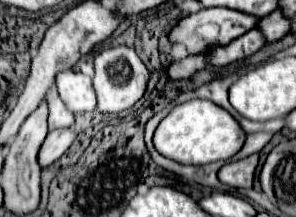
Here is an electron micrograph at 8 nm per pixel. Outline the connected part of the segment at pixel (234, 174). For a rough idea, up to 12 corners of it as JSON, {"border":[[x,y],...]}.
{"border":[[258,154],[224,164],[222,184],[252,188]]}

